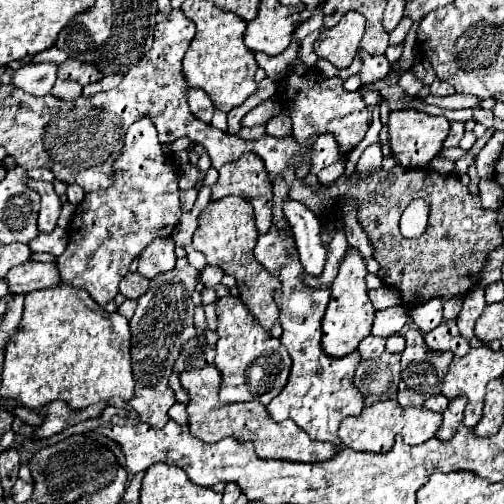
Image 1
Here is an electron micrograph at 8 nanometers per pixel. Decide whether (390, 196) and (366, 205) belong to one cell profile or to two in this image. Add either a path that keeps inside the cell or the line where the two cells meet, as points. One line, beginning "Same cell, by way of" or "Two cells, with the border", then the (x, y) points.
Same cell, by way of (382, 211)

